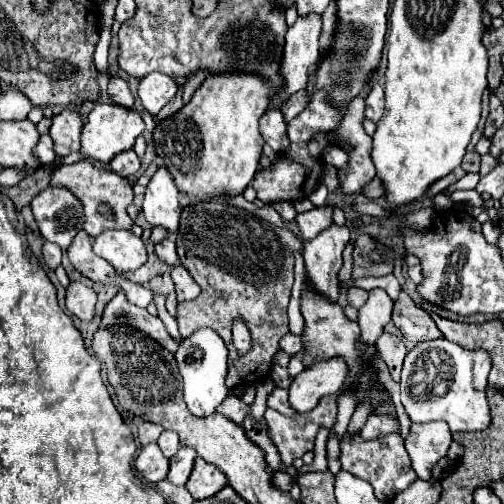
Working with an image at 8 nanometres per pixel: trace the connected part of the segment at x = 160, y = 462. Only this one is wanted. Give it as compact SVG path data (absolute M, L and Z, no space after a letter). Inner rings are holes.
M158 443L144 445L134 461L134 467L140 473L140 477L152 485L166 479L168 475L168 459L162 455Z

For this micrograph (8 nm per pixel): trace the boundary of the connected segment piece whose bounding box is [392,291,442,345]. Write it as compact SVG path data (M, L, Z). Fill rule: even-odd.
M400 291L398 301L394 303L392 323L402 331L404 339L412 345L416 345L420 341L432 341L432 339L442 337L442 333L438 331L432 317L426 311L422 311L420 307L416 307L416 303L408 297L406 291Z

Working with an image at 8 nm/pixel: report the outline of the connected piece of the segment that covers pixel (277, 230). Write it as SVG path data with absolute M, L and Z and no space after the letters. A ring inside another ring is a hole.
M204 199L204 201L194 201L192 205L186 205L182 209L180 229L176 237L176 251L178 251L180 263L202 287L202 293L194 301L184 301L178 305L178 315L176 315L178 327L182 337L192 335L192 331L200 327L212 327L224 339L228 347L226 385L230 389L242 387L248 383L258 383L270 373L272 357L280 349L278 341L282 339L284 333L288 333L288 301L290 301L292 283L294 283L294 257L292 257L294 249L302 249L302 241L296 239L296 235L290 229L268 223L262 217L246 209L228 205L224 201ZM236 319L244 321L252 335L252 349L246 355L240 355L232 341L232 323Z

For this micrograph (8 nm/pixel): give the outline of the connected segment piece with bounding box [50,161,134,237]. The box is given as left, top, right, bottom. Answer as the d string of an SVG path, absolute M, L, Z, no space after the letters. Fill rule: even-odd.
M78 161L72 165L58 165L52 169L50 173L50 185L60 185L66 187L68 191L72 191L72 195L76 195L76 199L82 201L84 207L84 231L92 237L100 235L102 231L110 229L110 227L124 227L126 231L132 229L132 219L128 215L128 205L134 201L134 193L132 193L132 185L122 179L120 175L108 171L108 169L98 169L94 165L90 165L88 161ZM100 205L108 205L114 213L110 217L100 213Z

